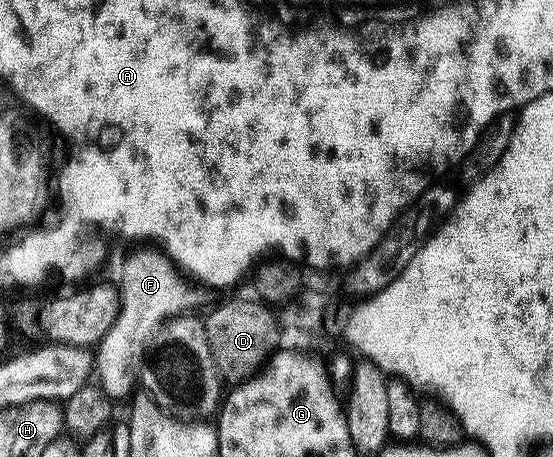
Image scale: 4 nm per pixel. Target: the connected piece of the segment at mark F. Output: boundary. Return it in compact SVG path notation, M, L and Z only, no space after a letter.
M156 248L137 250L140 251L130 255L120 270L120 314L94 350L95 377L100 377L99 387L112 400L124 398L131 392L132 386L124 382L124 374L141 373L149 353L148 341L155 339L161 326L173 318L191 315L199 306L213 305L213 291L200 284L189 284L167 254Z

